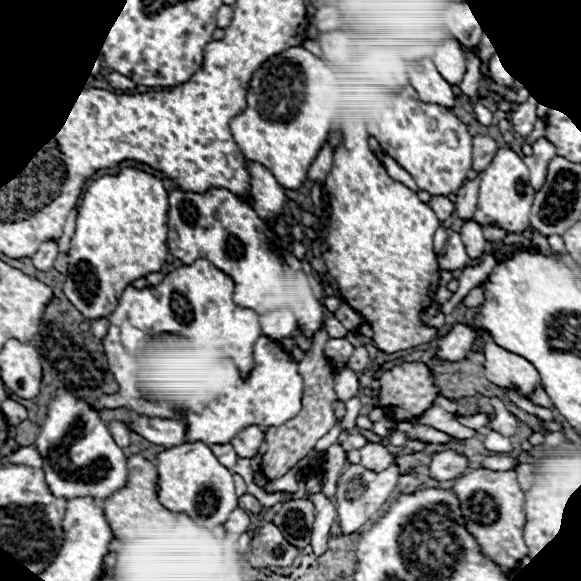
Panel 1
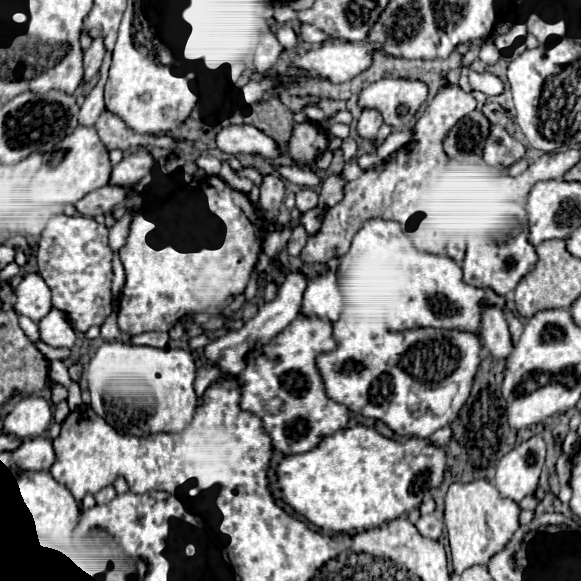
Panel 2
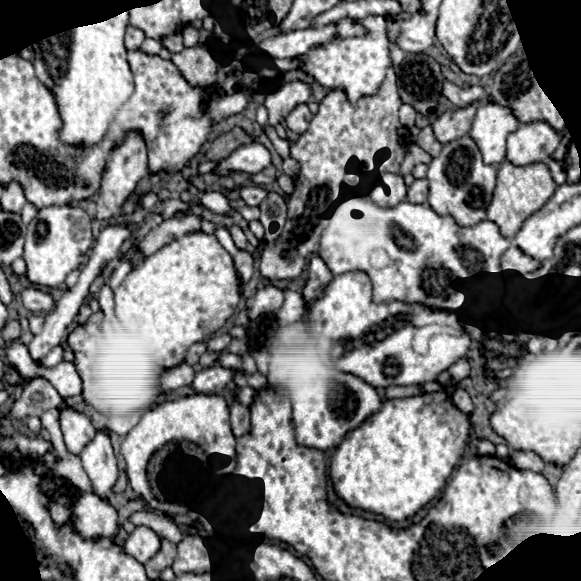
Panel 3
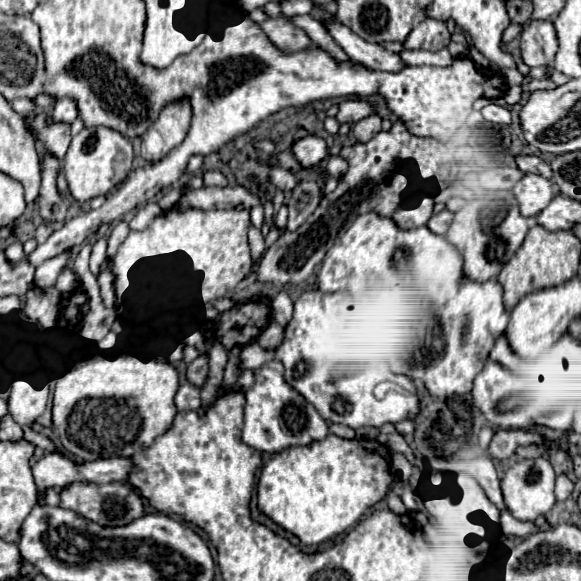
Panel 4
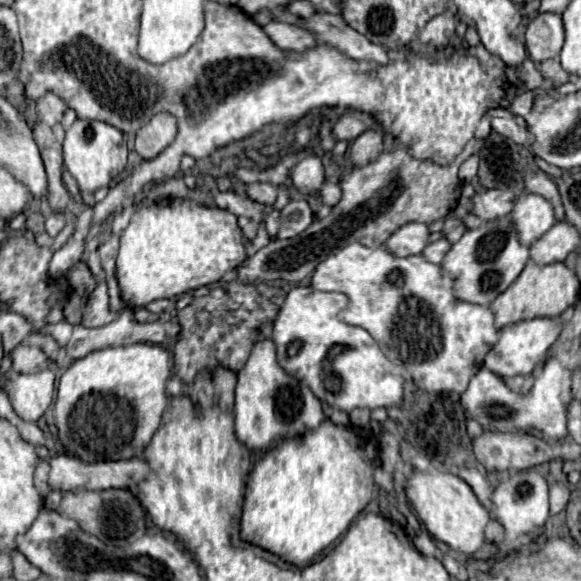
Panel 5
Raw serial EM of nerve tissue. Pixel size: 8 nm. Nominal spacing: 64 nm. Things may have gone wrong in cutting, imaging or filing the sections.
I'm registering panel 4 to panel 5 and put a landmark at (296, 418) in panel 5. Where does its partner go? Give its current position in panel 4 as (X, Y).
(303, 433)

